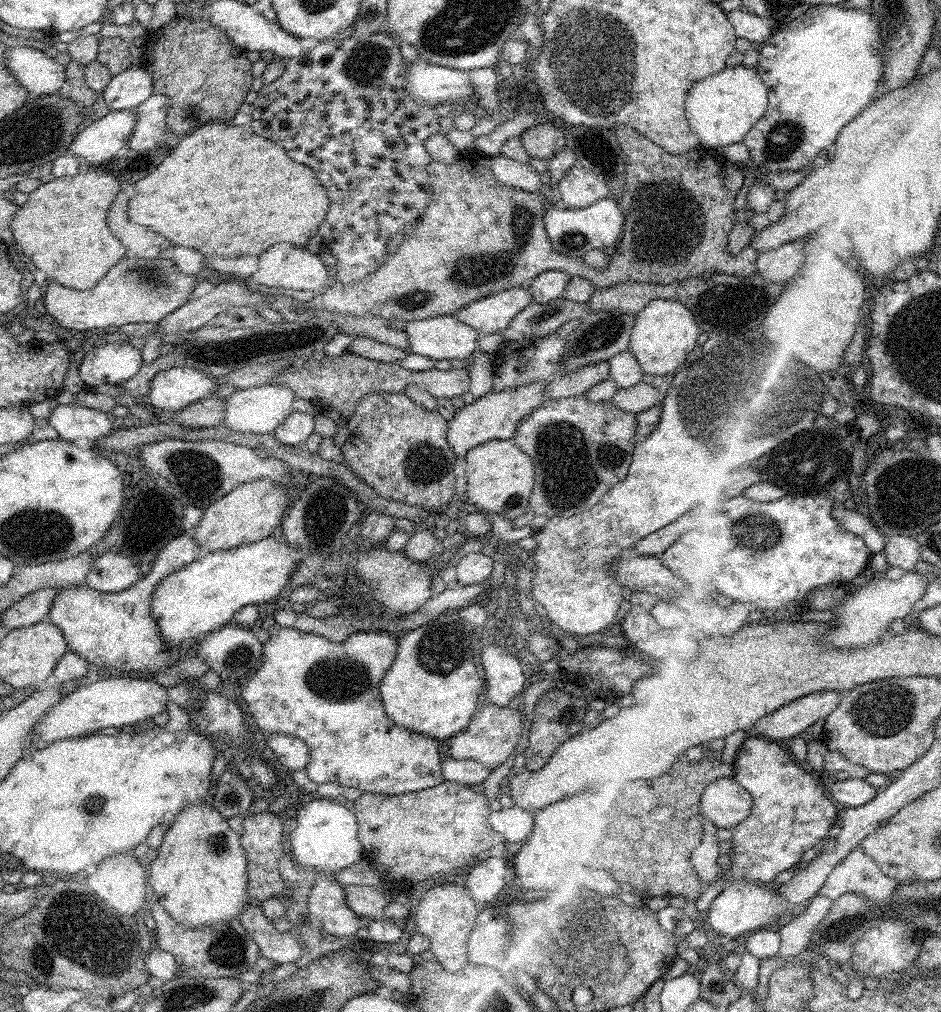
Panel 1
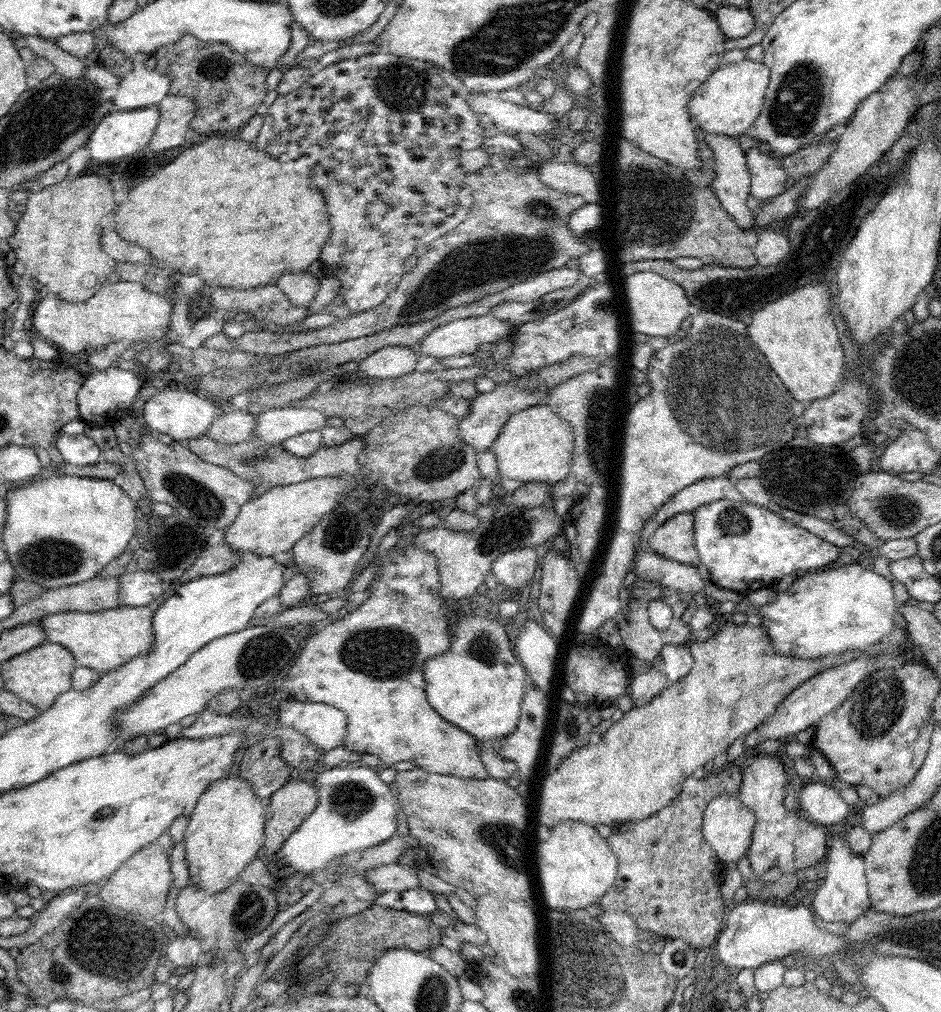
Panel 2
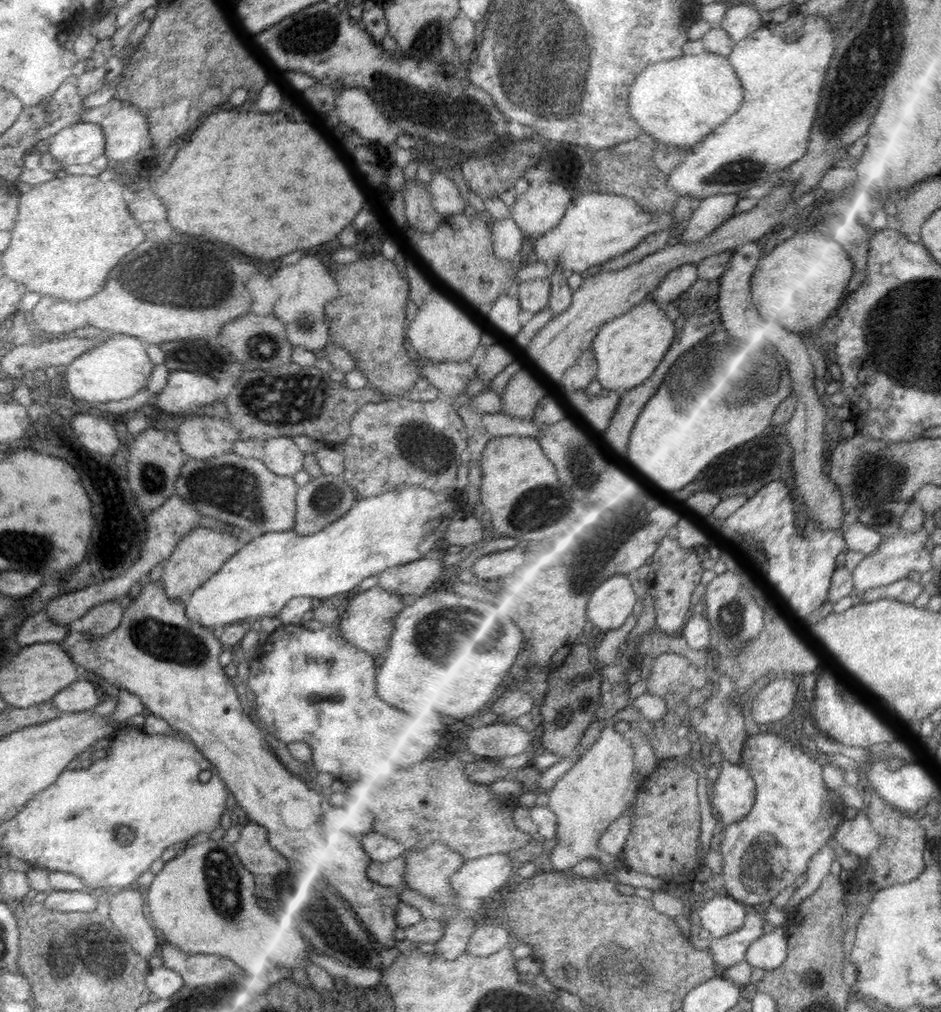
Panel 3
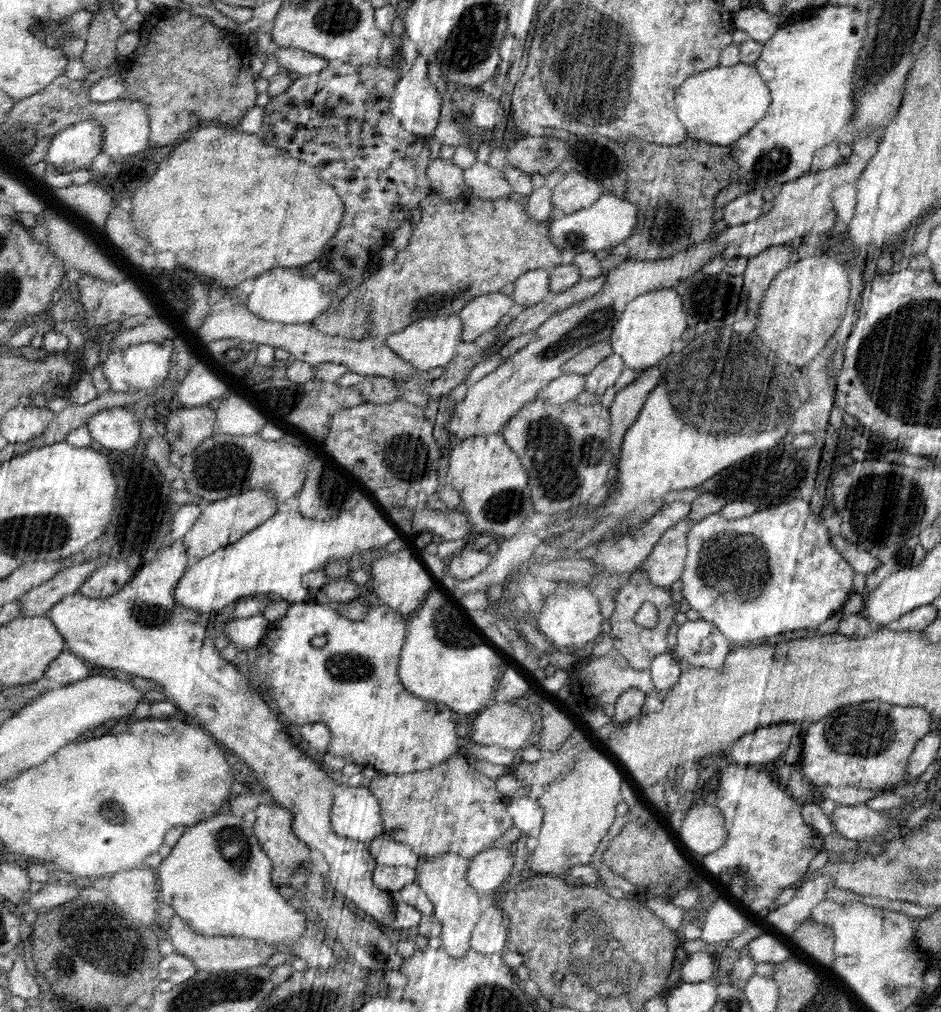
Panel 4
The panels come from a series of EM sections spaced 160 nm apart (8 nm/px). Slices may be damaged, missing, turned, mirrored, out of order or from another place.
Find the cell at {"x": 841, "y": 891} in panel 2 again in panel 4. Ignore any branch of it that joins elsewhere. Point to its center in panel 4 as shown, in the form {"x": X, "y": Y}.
{"x": 876, "y": 975}

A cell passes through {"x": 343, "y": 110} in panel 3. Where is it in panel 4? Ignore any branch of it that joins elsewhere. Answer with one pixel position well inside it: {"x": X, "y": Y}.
{"x": 418, "y": 103}

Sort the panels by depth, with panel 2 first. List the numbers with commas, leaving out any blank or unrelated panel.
2, 1, 4, 3

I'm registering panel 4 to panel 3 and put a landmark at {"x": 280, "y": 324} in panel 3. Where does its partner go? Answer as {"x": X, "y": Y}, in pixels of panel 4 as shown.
{"x": 254, "y": 341}

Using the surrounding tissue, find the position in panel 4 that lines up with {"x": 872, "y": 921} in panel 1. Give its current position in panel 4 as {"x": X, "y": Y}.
{"x": 861, "y": 956}

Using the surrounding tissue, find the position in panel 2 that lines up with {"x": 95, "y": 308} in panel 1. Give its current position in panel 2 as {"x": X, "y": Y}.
{"x": 93, "y": 332}

